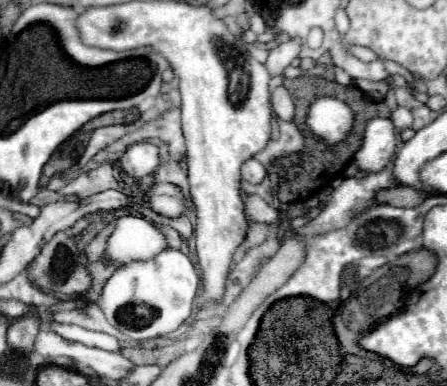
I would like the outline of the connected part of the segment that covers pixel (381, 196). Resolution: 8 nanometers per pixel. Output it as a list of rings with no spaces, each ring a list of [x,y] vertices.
[[[389,187],[389,189],[381,189],[375,195],[375,205],[387,203],[387,205],[395,205],[395,207],[415,207],[425,199],[427,191],[421,193],[407,193],[407,187]]]

